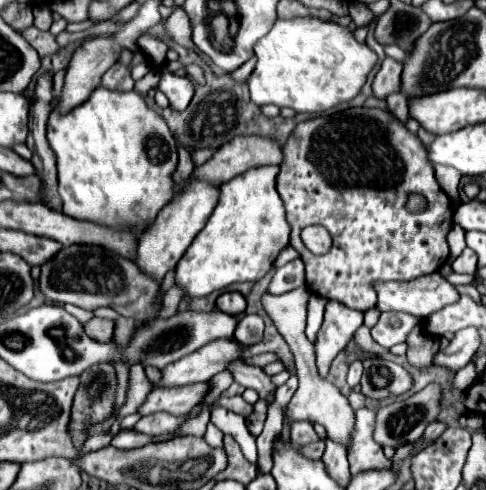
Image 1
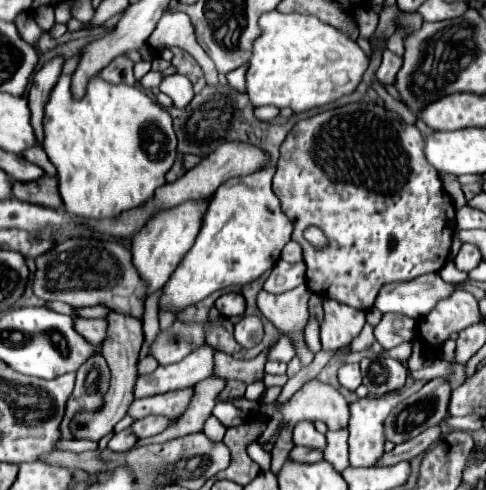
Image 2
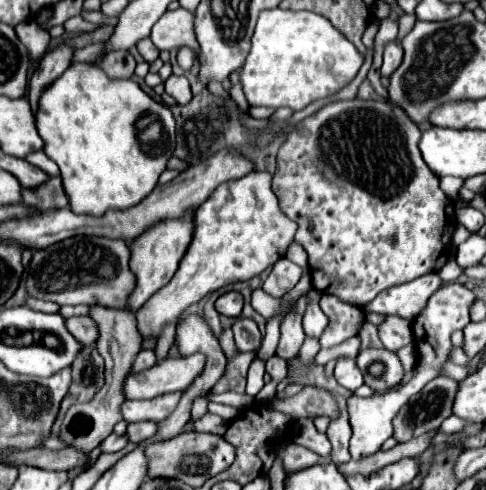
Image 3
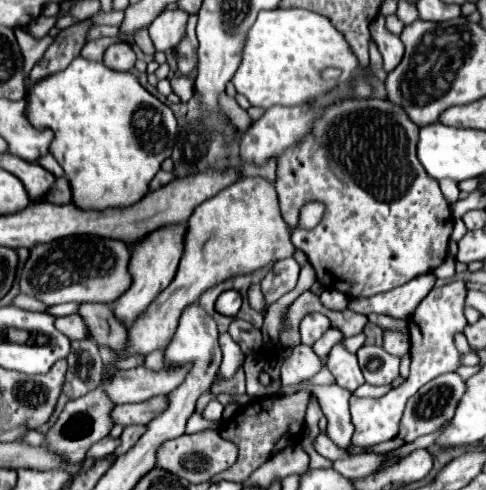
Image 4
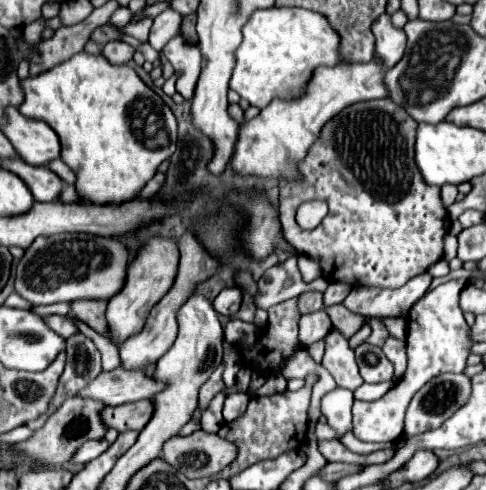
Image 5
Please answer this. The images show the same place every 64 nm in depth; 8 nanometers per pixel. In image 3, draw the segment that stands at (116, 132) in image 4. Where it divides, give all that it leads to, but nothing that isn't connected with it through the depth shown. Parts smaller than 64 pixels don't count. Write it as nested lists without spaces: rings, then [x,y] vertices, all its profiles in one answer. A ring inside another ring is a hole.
[[[74,62],[42,90],[34,118],[40,136],[44,136],[44,152],[60,166],[70,208],[94,216],[112,208],[128,208],[148,196],[176,146],[174,116],[168,106],[152,100],[132,78],[112,80],[100,66],[86,62]]]

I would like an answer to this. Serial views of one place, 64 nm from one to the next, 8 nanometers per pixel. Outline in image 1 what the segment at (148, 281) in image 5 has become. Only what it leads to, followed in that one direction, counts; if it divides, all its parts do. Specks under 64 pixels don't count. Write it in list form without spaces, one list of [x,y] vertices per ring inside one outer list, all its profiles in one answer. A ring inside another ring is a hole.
[[[196,184],[196,188],[188,188],[180,200],[168,202],[156,216],[156,220],[142,230],[138,236],[138,250],[136,250],[136,264],[138,268],[152,276],[156,282],[162,282],[166,272],[176,268],[178,260],[184,256],[192,240],[196,238],[196,232],[204,228],[204,220],[212,214],[212,208],[218,200],[218,188],[204,188],[204,184]]]

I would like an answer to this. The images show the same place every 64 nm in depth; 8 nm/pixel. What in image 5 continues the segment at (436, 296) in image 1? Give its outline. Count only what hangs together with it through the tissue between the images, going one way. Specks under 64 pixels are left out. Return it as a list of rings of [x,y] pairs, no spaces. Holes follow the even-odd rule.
[[[424,272],[412,280],[408,280],[402,288],[388,290],[388,288],[378,288],[378,286],[358,286],[352,288],[352,292],[346,296],[342,302],[350,312],[356,312],[364,318],[372,316],[406,316],[408,308],[416,300],[420,300],[432,278]]]

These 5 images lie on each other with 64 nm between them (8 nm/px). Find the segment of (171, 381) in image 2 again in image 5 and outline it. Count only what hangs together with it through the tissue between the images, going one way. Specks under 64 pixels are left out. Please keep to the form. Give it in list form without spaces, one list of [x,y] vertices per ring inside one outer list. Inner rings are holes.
[[[116,368],[112,372],[100,372],[76,396],[98,400],[106,406],[118,406],[144,400],[152,396],[152,392],[156,392],[156,380],[140,376],[140,372],[124,372],[124,368]]]

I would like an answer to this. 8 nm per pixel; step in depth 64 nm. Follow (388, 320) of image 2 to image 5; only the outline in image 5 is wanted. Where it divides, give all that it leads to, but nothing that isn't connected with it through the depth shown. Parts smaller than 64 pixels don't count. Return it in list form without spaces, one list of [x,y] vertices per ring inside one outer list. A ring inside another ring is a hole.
[[[388,338],[384,344],[384,354],[388,356],[388,360],[392,360],[394,364],[394,378],[400,380],[406,372],[408,366],[408,358],[406,358],[406,342],[404,340],[396,340],[396,338]]]

